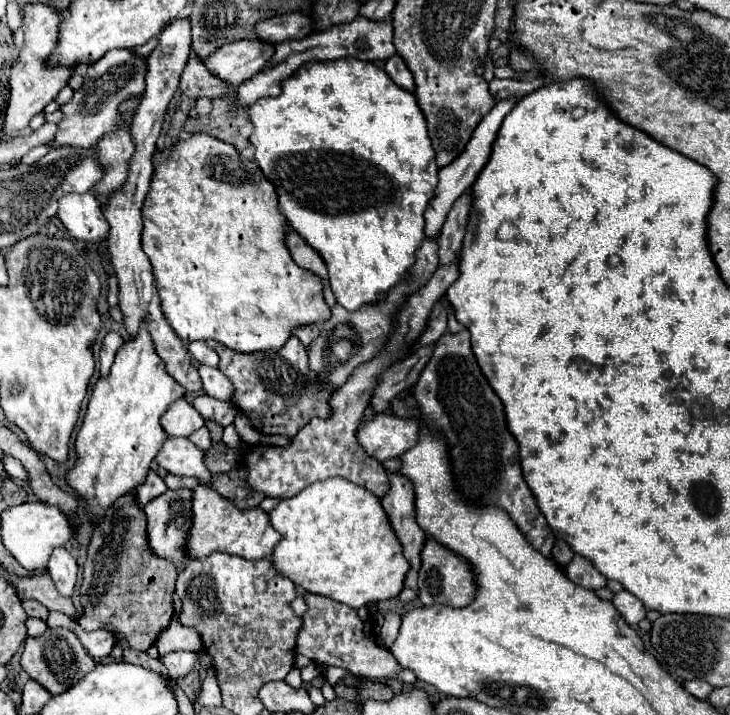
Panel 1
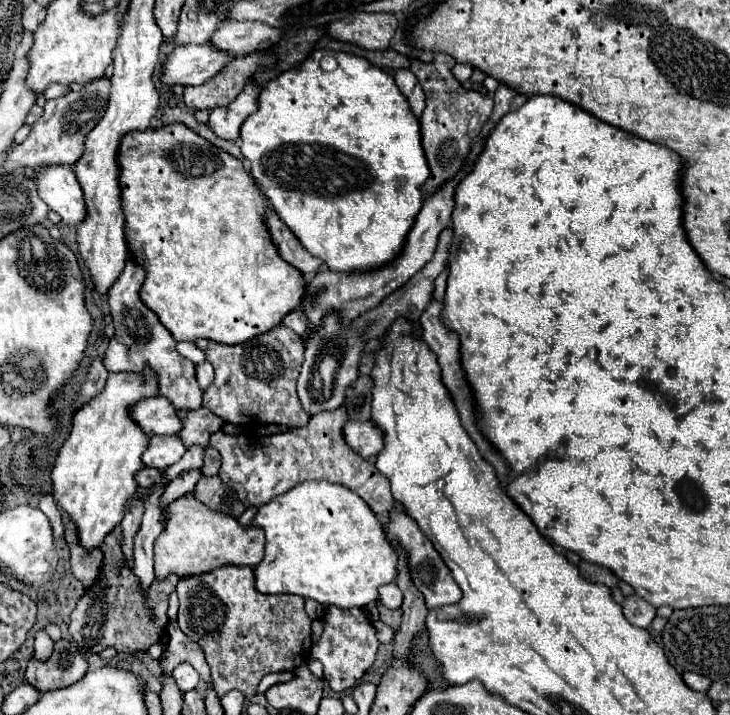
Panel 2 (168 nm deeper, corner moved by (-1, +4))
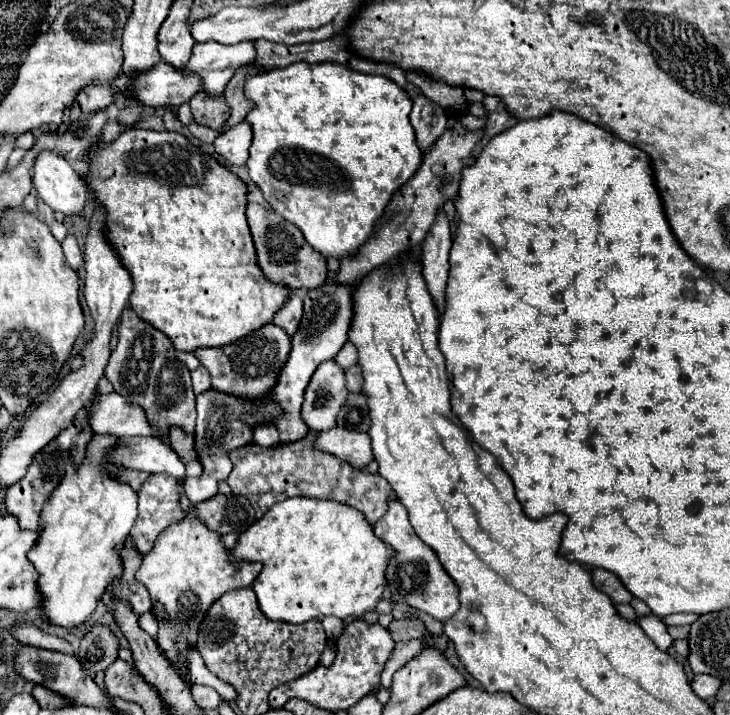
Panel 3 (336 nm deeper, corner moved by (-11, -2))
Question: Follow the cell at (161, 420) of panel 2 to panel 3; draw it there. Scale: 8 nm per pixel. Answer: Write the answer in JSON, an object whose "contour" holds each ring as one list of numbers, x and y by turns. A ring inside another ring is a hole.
{"contour":[[116,392,96,396,92,406,88,408,88,422,90,422,90,428,92,428,94,434,108,434,108,436,162,436,162,438,166,438,166,434,158,434,148,424,142,408,138,408,132,402,128,402,124,396,120,396]]}

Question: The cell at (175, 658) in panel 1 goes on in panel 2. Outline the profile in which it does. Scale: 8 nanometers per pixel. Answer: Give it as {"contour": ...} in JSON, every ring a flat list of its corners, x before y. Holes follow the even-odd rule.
{"contour":[[188,662,178,664,178,666,172,670,172,678,176,680,176,684,178,684,178,688,180,688,182,692,188,692,188,690,196,688,196,684,198,684,198,680,200,680,198,672,196,672,194,666,188,664]]}

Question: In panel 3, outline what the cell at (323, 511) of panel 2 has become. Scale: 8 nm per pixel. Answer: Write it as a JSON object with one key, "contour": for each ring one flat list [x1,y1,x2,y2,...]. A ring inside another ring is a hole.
{"contour":[[288,498,280,504,274,504,268,514,242,532,236,540,236,546,230,548,232,564,242,560,262,564,262,570,252,584,260,610,268,620,282,620,288,624,304,624,320,616,360,618,366,612,372,612,382,600,386,588,384,570,390,562,390,556,392,548,374,536,374,530,366,522,364,514,340,502,310,498]]}

